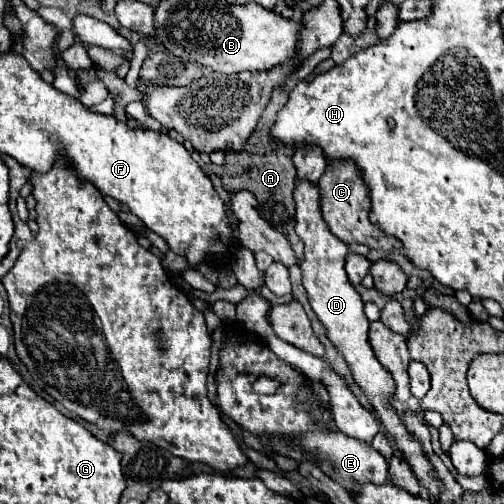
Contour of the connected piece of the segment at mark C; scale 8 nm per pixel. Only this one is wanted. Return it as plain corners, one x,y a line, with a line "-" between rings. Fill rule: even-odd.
344,161
340,165
330,165
324,173
324,177
320,177
320,183
318,183
318,189
320,189
320,205
322,205
322,217
324,221
328,223
328,229
346,245
352,245
352,243
362,243
370,249
382,249
382,251
394,251
394,249
400,249
400,243
378,231
370,221
368,221
368,193
366,193
366,187
358,175
358,169
350,163
350,161

